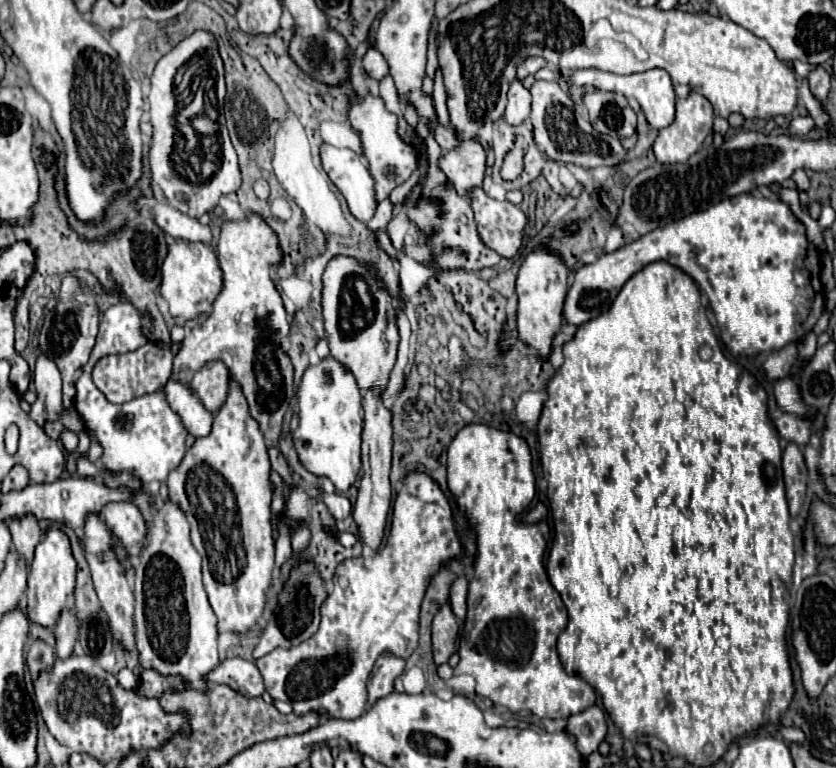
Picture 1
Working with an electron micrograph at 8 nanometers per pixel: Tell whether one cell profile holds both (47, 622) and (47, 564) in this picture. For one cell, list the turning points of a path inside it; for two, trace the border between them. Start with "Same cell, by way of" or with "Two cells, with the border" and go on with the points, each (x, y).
Same cell, by way of (39, 591)

